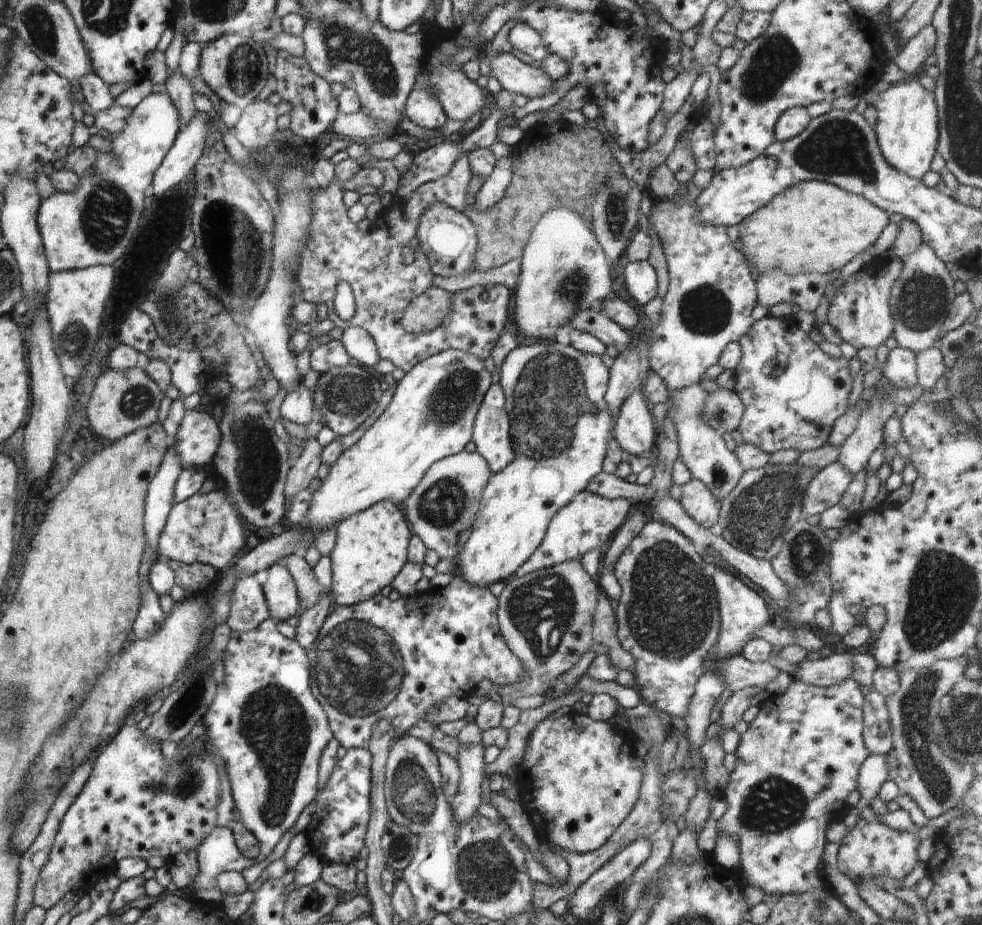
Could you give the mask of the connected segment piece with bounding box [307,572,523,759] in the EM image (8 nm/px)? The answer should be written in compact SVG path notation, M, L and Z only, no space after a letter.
M457 572L445 588L432 587L428 592L395 601L378 594L355 605L334 604L307 655L312 694L326 713L333 737L341 744L337 759L344 757L349 748L368 749L369 738L382 719L388 719L397 736L405 736L415 722L425 720L426 711L449 696L468 699L483 678L496 687L517 683L523 677L523 662L504 642L497 619L498 605L499 600L488 587L471 587Z

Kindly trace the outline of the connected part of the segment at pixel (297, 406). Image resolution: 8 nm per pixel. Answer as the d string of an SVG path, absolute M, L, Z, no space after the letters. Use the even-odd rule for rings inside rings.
M303 382L287 393L280 407L281 417L296 424L312 422L315 412L313 393Z

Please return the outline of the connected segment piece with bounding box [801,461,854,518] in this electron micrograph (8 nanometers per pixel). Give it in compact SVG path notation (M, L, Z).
M838 461L819 470L805 486L801 508L803 518L822 514L827 508L839 504L853 477Z

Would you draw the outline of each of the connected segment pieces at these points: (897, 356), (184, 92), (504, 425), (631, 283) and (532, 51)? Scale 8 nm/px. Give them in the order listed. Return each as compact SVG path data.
M900 345L888 351L881 370L884 378L888 378L900 388L908 388L917 384L915 353Z
M176 70L168 74L165 85L167 93L172 102L178 108L183 124L188 124L196 116L198 110L194 106L194 96L192 96L192 83L180 72Z
M500 383L491 384L475 416L471 441L476 445L476 452L488 463L492 473L504 470L512 462L514 453L509 430L510 417L505 411L505 396L502 387Z
M629 261L624 276L627 291L639 306L648 304L656 297L658 288L656 271L649 261Z
M517 23L507 37L508 48L513 52L523 52L531 56L537 63L542 62L549 53L542 44L540 33L526 23Z

